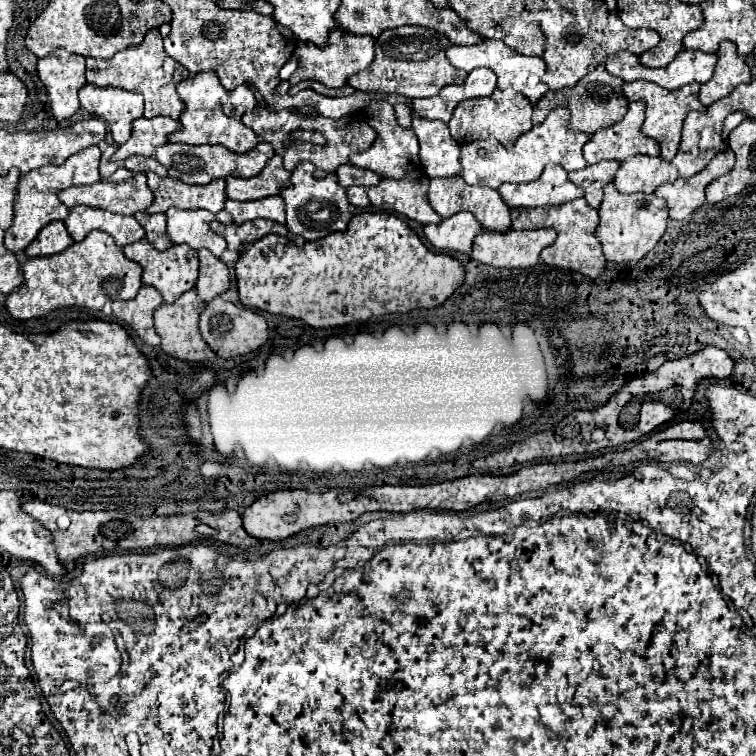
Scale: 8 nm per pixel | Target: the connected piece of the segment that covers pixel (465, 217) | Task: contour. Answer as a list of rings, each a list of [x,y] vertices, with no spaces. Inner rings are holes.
[[[460,211],[438,225],[424,225],[424,235],[434,249],[450,253],[470,253],[472,239],[482,231],[482,225],[468,211]]]

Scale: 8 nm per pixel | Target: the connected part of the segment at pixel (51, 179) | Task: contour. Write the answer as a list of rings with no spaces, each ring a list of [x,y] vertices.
[[[90,147],[84,149],[76,155],[72,155],[72,159],[68,159],[68,163],[62,163],[60,167],[40,167],[36,171],[28,171],[20,177],[20,183],[16,185],[16,199],[14,199],[14,221],[12,225],[6,229],[4,235],[4,247],[12,253],[20,253],[24,251],[32,239],[38,235],[38,231],[48,225],[50,221],[56,219],[64,219],[68,215],[68,207],[58,199],[58,191],[64,187],[70,187],[74,183],[82,183],[82,185],[92,185],[96,181],[100,181],[98,175],[98,163],[100,163],[100,147]]]

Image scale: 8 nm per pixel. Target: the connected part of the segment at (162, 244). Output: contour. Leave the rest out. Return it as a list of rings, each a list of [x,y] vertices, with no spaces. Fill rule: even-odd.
[[[134,213],[136,221],[144,227],[146,231],[146,239],[156,247],[156,249],[166,249],[170,245],[170,241],[158,241],[160,237],[166,237],[166,215],[164,213],[156,213],[156,215],[150,215],[150,213]]]

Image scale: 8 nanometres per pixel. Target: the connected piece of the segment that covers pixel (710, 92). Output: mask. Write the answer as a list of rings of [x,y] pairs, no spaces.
[[[722,41],[716,55],[718,55],[718,63],[716,63],[714,75],[708,83],[704,83],[700,87],[700,95],[698,95],[700,103],[706,107],[718,99],[726,97],[740,83],[750,83],[750,79],[752,79],[750,67],[736,53],[736,45],[732,41]]]

